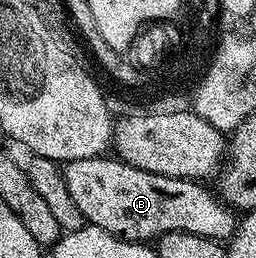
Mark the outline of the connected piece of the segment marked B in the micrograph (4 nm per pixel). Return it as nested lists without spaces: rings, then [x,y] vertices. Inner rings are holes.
[[[96,155],[64,164],[63,174],[67,191],[71,193],[75,205],[79,205],[79,213],[83,213],[86,224],[134,241],[153,241],[172,231],[195,233],[199,237],[218,241],[232,239],[239,222],[238,216],[234,208],[222,203],[210,188],[209,192],[200,182],[191,179],[176,179],[159,173],[147,173],[135,165],[123,162],[120,157],[109,158],[105,155]]]

